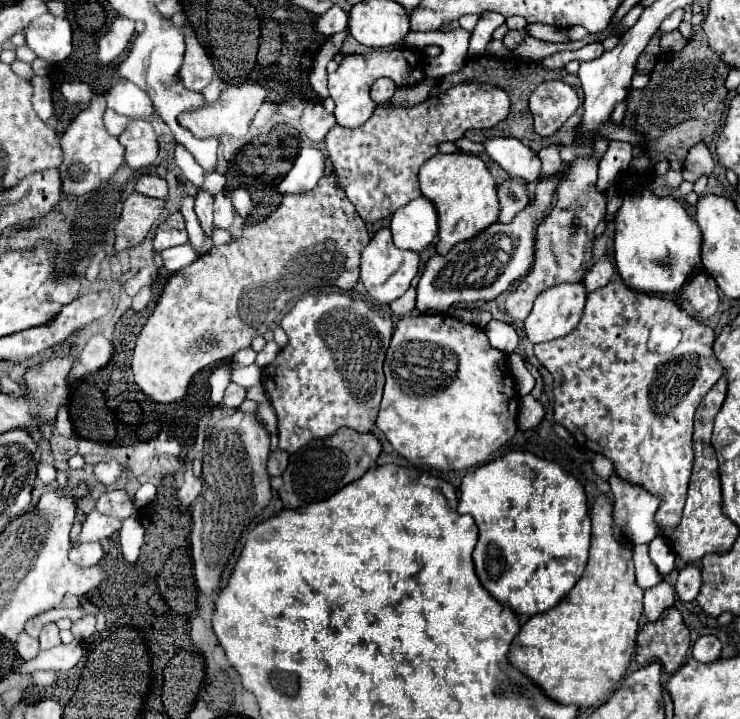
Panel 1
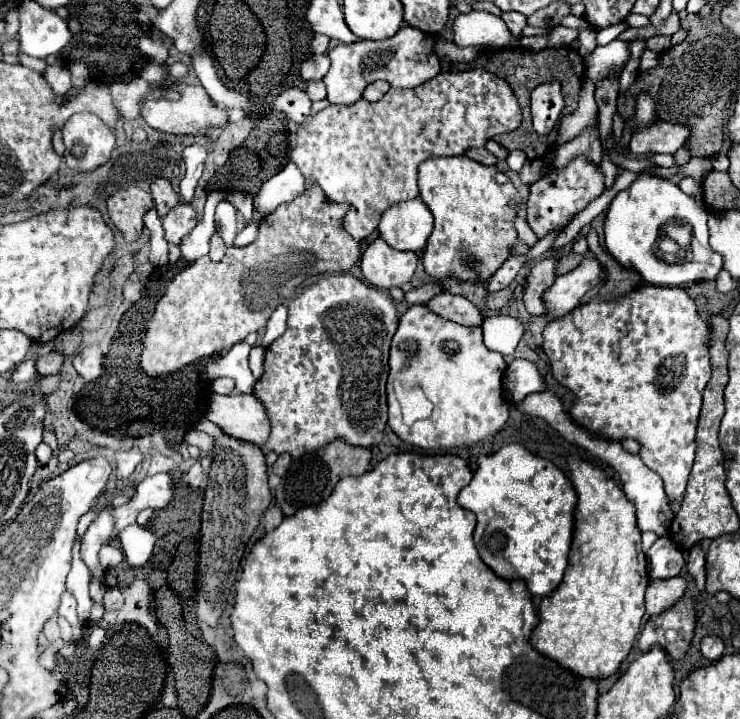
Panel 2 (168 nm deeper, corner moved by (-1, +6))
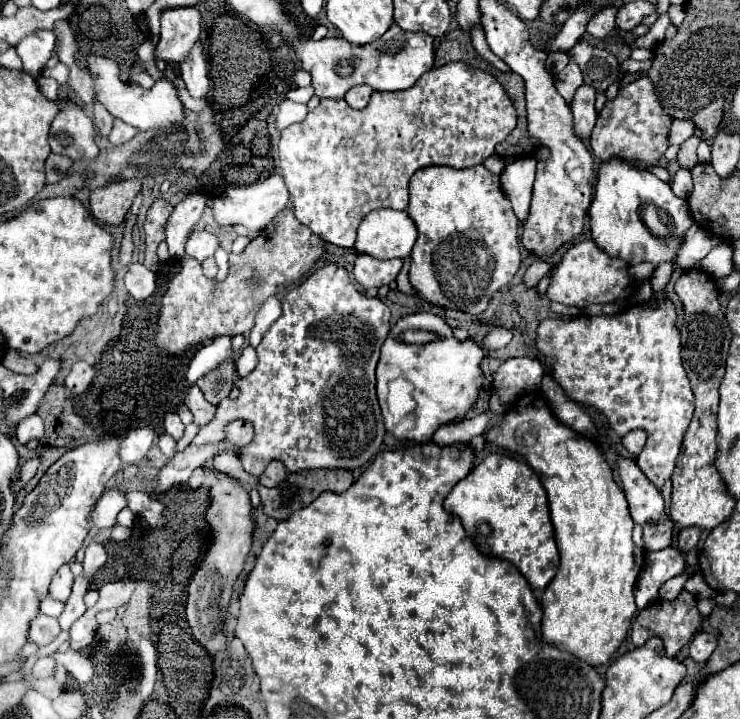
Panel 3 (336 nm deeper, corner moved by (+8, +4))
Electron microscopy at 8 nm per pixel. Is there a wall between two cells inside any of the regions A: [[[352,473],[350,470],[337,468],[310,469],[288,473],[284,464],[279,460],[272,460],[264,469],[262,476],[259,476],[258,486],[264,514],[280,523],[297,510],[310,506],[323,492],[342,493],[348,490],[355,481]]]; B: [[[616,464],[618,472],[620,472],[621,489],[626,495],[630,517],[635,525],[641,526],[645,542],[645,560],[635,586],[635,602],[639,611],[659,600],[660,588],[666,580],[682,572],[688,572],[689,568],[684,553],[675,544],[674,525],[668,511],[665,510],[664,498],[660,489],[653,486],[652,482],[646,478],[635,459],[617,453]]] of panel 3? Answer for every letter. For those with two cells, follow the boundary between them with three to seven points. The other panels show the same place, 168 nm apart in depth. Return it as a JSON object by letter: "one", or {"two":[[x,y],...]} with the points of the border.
{"A":{"two":[[289,473],[272,487],[259,486]]},"B":{"two":[[674,544],[668,544],[662,549],[647,550],[645,552]]}}

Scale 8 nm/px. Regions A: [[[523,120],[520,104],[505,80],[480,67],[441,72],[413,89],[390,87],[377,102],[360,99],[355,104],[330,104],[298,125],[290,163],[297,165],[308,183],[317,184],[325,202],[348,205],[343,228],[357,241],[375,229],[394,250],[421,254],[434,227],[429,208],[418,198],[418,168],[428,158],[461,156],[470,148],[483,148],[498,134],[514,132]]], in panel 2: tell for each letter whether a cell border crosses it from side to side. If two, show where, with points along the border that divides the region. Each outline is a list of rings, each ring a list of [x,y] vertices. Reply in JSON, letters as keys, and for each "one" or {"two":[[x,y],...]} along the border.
{"A":{"two":[[417,198],[393,203],[378,219],[377,228]]}}

